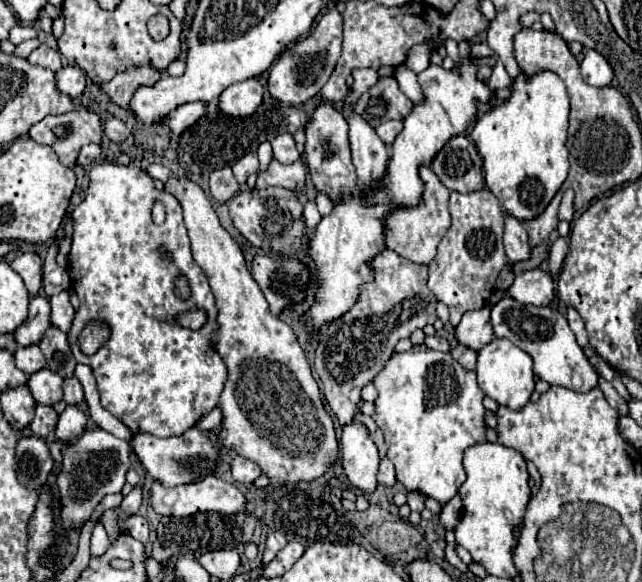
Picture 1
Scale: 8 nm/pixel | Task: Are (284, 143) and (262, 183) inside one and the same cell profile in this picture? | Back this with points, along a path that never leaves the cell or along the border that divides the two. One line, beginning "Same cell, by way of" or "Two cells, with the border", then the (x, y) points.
Two cells, with the border (274, 158), (277, 158), (277, 161), (280, 161), (285, 165), (290, 165), (291, 163), (297, 161), (297, 159), (300, 159), (300, 156)

